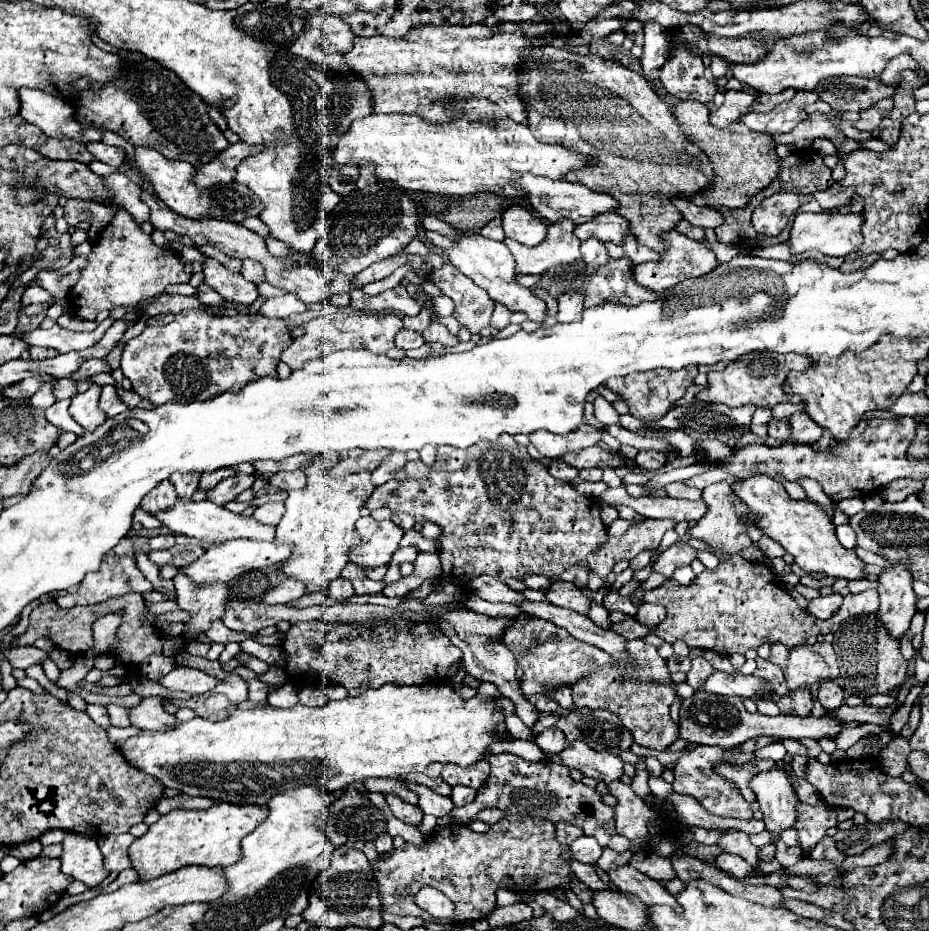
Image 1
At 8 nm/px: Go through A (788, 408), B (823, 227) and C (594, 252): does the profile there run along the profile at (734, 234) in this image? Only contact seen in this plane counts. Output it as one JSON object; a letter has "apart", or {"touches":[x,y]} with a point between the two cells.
{"A":"apart","B":{"touches":[790,230]},"C":"apart"}

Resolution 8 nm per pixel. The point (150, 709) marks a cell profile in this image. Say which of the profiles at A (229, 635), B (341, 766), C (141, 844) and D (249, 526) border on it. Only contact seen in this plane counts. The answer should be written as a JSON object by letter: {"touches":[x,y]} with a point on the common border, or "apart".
{"A":"apart","B":{"touches":[159,730]},"C":"apart","D":"apart"}

